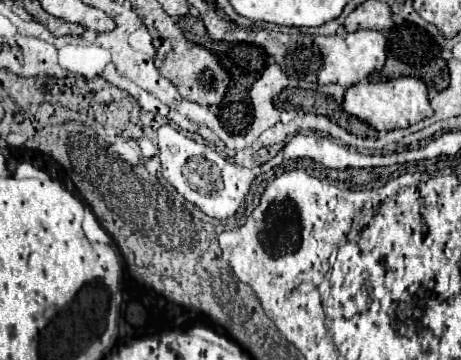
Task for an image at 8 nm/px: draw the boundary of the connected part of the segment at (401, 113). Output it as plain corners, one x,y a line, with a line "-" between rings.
398,77
390,81
360,81
346,91
344,111
358,117
360,121
372,125
378,131
390,131
400,127
410,127
426,117
432,117
432,105
428,97
428,87
416,77

